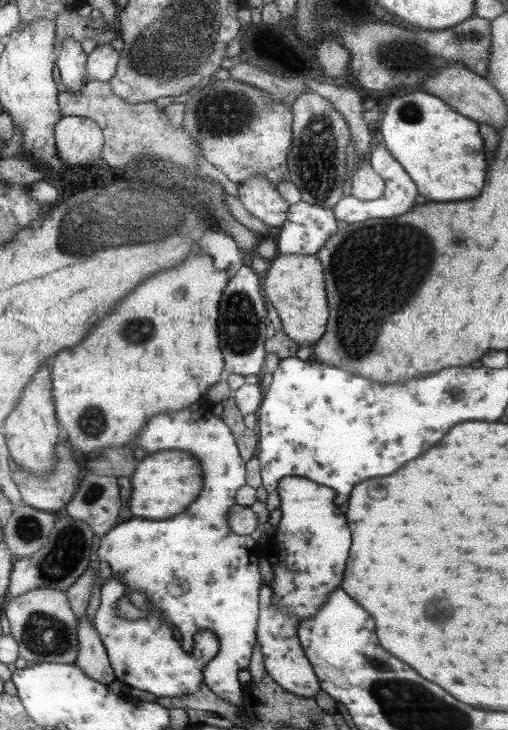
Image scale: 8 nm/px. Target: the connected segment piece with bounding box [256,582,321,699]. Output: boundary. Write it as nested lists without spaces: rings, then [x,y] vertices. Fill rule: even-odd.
[[[264,582],[259,590],[259,626],[256,633],[256,638],[258,638],[256,644],[262,647],[265,671],[281,687],[291,691],[292,694],[315,699],[315,696],[321,692],[320,683],[312,664],[308,661],[304,647],[300,644],[298,634],[300,622],[296,619],[296,615],[274,609],[272,598],[274,598],[274,589]]]

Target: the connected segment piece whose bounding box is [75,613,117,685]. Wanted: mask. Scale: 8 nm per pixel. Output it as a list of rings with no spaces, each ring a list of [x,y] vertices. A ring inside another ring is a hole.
[[[87,613],[78,620],[79,658],[76,666],[83,670],[96,682],[109,685],[115,677],[104,643],[94,626],[93,617]]]

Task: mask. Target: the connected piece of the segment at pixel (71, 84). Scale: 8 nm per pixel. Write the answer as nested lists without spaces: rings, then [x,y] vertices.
[[[66,37],[59,47],[60,56],[56,59],[56,66],[61,74],[61,81],[66,85],[66,91],[80,93],[84,84],[89,80],[87,72],[88,54],[80,42]]]

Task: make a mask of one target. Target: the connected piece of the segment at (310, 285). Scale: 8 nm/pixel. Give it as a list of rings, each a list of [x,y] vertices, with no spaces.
[[[279,254],[268,263],[265,297],[279,314],[283,330],[300,346],[314,344],[326,332],[328,322],[327,280],[323,262],[310,254]]]

